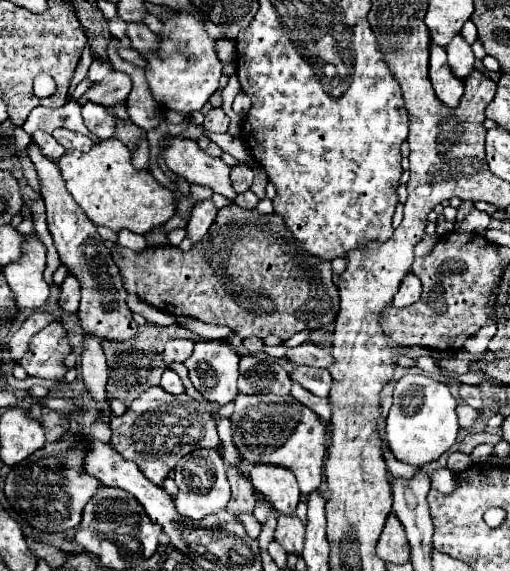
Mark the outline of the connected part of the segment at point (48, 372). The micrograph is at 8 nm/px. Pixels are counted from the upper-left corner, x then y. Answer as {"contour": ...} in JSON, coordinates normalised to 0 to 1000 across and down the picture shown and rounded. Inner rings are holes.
{"contour":[[[98,566],[59,594],[59,608],[35,636],[55,650],[59,660],[114,667],[133,650],[125,639],[133,618],[137,597],[129,576],[122,566]]]}

